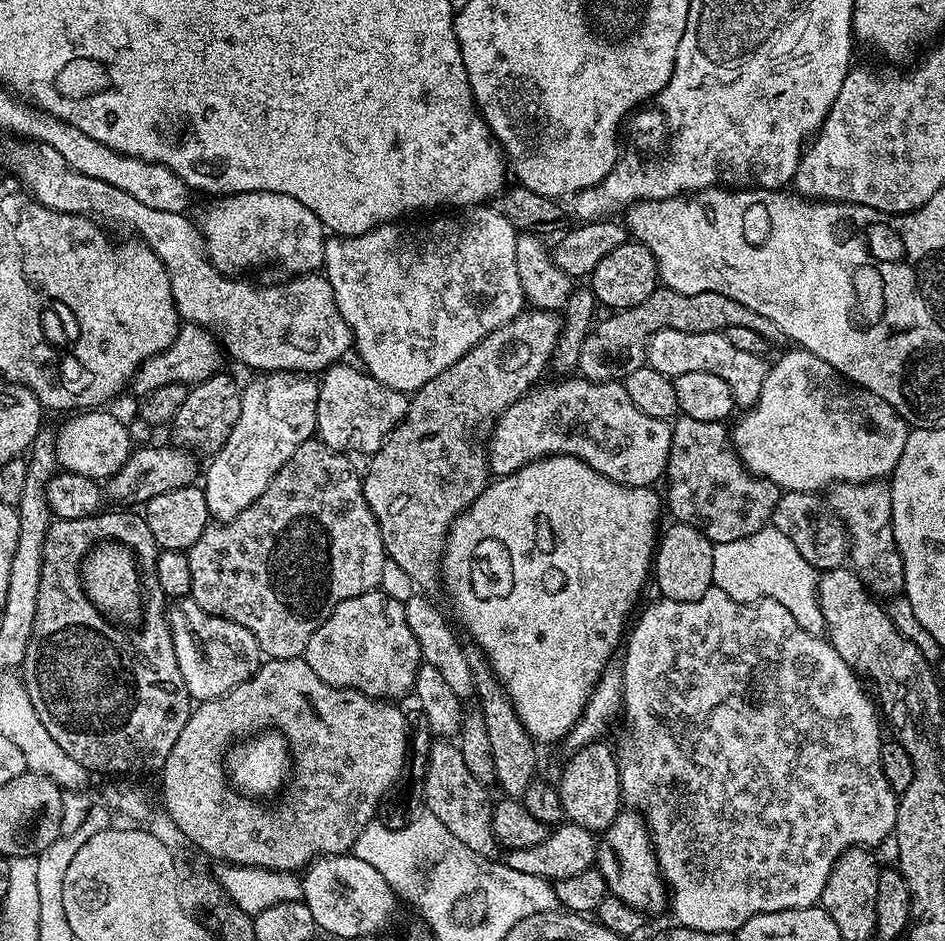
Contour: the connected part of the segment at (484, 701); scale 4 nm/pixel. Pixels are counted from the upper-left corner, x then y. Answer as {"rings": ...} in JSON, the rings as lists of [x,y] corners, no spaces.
{"rings":[[[472,646],[465,651],[466,662],[470,664],[474,678],[474,696],[480,699],[478,711],[486,722],[486,734],[490,737],[490,751],[494,754],[494,774],[496,784],[503,795],[508,798],[523,797],[526,786],[537,779],[536,748],[532,736],[522,726],[516,711],[512,708],[506,690],[500,685],[497,676],[492,675],[492,668],[488,664],[484,653]]]}

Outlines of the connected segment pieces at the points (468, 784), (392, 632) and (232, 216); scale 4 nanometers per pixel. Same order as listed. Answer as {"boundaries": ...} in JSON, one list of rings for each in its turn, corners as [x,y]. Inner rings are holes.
{"boundaries":[[[[437,739],[429,750],[428,764],[422,773],[422,779],[423,807],[430,814],[434,814],[434,818],[438,818],[438,822],[442,822],[442,826],[446,826],[446,830],[450,830],[454,838],[458,838],[458,842],[470,846],[470,850],[480,853],[485,858],[491,857],[491,852],[497,851],[498,848],[492,833],[494,800],[493,797],[488,797],[489,789],[482,782],[478,782],[474,774],[470,774],[459,747],[447,739]]],[[[384,590],[338,602],[330,618],[306,642],[302,658],[322,682],[335,688],[353,688],[389,702],[399,701],[399,696],[407,692],[409,695],[415,689],[416,674],[422,663],[418,638],[414,638],[414,630],[406,622],[404,604],[387,596]]],[[[233,192],[231,194],[224,194],[224,195],[221,195],[219,198],[212,198],[209,200],[212,200],[212,201],[210,201],[209,204],[206,205],[205,208],[202,209],[201,212],[197,214],[197,216],[194,216],[194,220],[195,220],[195,223],[199,227],[201,238],[204,239],[204,251],[207,252],[208,259],[211,260],[212,263],[215,264],[216,267],[219,268],[221,272],[223,272],[225,274],[236,274],[236,273],[239,273],[239,272],[236,272],[239,270],[239,268],[252,268],[255,266],[255,264],[262,263],[263,260],[277,260],[277,262],[280,263],[281,266],[284,267],[286,271],[288,271],[288,272],[285,272],[288,274],[312,274],[312,273],[315,273],[317,271],[317,269],[319,269],[321,267],[321,265],[323,265],[324,242],[326,239],[325,226],[324,226],[323,222],[321,222],[319,220],[319,218],[316,217],[316,215],[314,214],[314,210],[306,210],[306,206],[302,206],[302,202],[298,202],[298,198],[290,198],[290,194],[274,194],[273,192]]]]}

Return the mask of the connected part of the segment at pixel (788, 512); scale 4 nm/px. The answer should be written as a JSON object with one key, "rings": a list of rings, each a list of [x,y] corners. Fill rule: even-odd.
{"rings":[[[784,492],[778,498],[778,506],[774,506],[771,527],[782,530],[794,546],[798,546],[798,554],[810,562],[817,570],[839,568],[848,560],[848,532],[840,517],[828,507],[827,503],[814,492]]]}

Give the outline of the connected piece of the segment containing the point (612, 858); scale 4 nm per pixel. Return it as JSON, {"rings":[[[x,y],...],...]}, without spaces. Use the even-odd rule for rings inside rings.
{"rings":[[[621,811],[612,825],[604,829],[596,850],[596,859],[611,895],[622,898],[622,902],[645,914],[660,912],[663,908],[665,911],[670,897],[660,877],[660,867],[656,864],[656,851],[652,848],[648,826],[635,811]]]}

